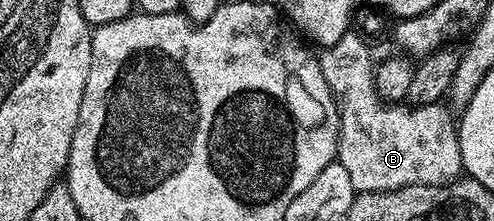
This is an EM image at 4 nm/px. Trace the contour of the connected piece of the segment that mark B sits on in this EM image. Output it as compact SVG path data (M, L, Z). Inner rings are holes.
M349 31L338 39L338 43L327 46L318 57L322 75L326 75L326 83L340 106L340 138L336 156L340 165L346 167L350 183L354 183L357 193L385 193L411 185L444 185L447 181L455 181L461 176L464 164L458 125L454 113L453 117L451 113L453 110L444 103L409 107L404 103L382 101L376 90L371 52L368 42L359 33Z

